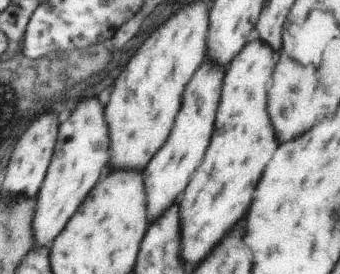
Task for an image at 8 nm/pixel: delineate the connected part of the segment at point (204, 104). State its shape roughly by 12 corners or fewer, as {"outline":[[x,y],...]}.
{"outline":[[206,59],[170,145],[150,161],[150,215],[184,191],[214,131],[226,67]]}

